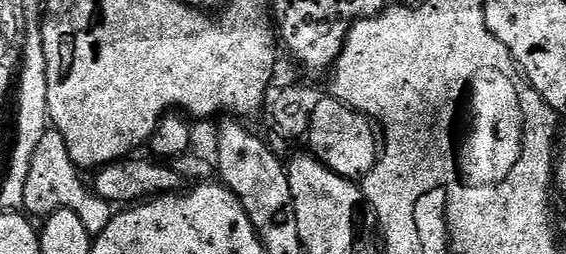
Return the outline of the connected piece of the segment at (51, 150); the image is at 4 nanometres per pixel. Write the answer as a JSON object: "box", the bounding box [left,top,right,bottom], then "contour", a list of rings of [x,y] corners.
{"box":[23,128,113,238],"contour":[[[48,128],[32,156],[31,167],[24,184],[23,211],[34,218],[47,218],[58,210],[74,211],[92,238],[103,234],[113,218],[113,205],[95,193],[87,183],[85,186],[79,175],[81,176],[81,173],[71,160],[63,134]]]}

